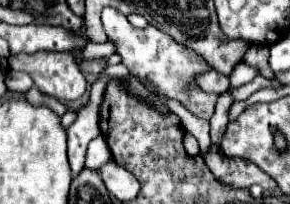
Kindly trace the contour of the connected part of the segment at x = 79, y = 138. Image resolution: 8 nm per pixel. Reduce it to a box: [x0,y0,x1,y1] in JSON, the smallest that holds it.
[68,83,104,177]

